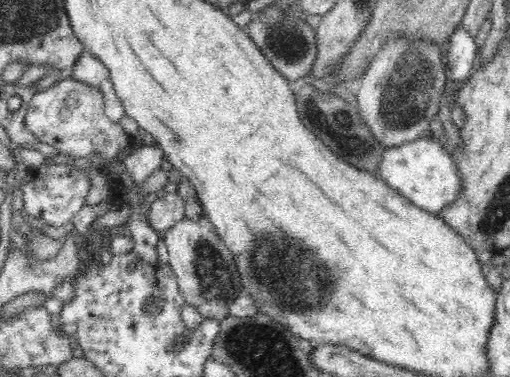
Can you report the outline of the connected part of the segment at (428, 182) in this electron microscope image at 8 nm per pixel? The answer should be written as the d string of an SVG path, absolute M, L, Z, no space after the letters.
M424 135L415 142L386 148L377 176L415 206L436 216L461 194L461 177L453 155L429 135Z

